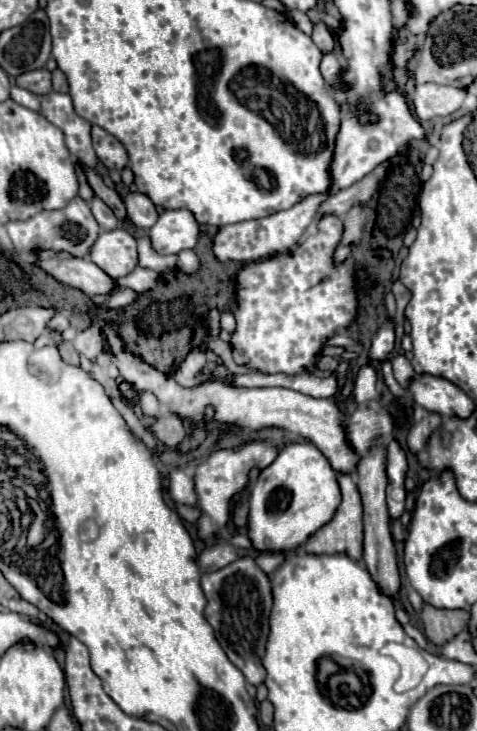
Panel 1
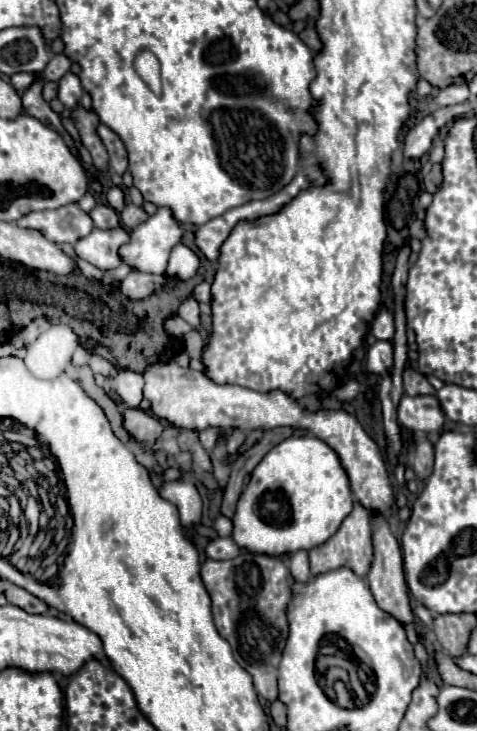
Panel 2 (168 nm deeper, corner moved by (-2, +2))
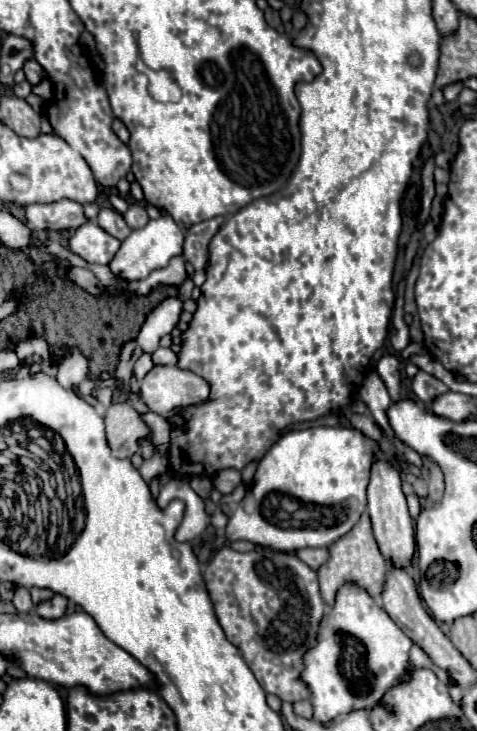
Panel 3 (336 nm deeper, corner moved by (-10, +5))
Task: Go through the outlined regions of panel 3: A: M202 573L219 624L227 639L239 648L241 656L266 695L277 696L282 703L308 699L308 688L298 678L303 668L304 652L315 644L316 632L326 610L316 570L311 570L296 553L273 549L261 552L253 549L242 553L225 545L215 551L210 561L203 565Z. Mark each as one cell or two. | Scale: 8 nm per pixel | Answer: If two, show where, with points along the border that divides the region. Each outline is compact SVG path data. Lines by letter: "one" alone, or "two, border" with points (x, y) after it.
A: one

